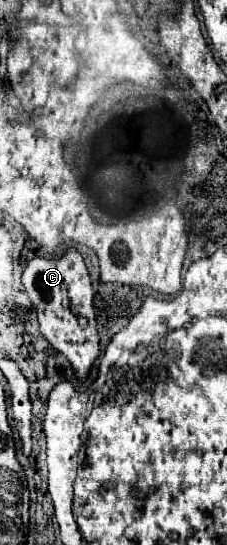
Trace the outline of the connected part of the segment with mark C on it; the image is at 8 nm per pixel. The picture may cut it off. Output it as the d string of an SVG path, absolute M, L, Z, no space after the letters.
M72 248L62 256L36 256L28 262L22 274L22 284L38 312L40 332L58 352L70 360L78 380L84 380L100 356L100 346L94 312L94 290L82 254Z

